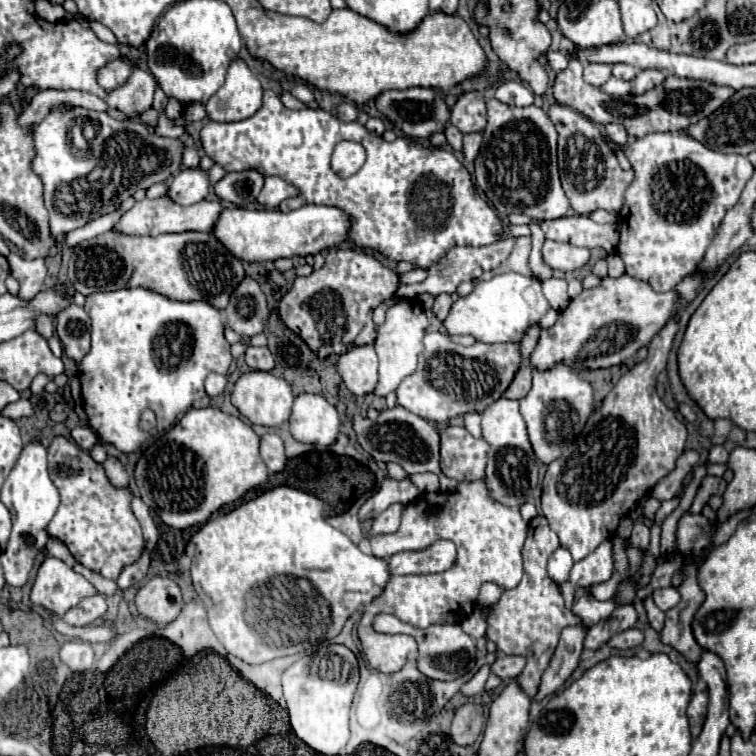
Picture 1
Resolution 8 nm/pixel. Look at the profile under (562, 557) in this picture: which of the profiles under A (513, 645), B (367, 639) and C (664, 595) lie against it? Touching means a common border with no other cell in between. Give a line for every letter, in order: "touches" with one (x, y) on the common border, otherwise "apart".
A: touches (546, 567)
B: apart
C: apart

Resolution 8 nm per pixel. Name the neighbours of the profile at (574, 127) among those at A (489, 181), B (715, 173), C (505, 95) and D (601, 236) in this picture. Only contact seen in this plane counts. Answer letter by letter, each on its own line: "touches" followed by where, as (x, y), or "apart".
A: touches (557, 162)
B: touches (625, 190)
C: apart
D: touches (579, 214)

